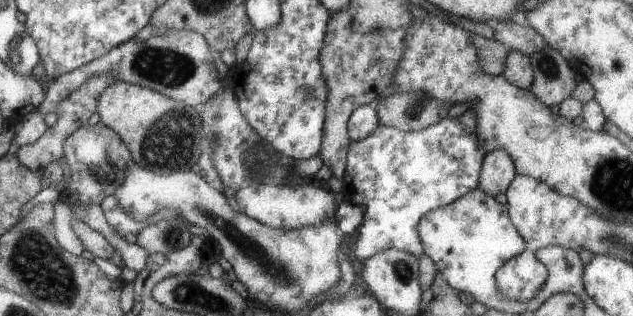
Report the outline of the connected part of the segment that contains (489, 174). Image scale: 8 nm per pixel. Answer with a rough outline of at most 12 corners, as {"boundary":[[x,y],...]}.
{"boundary":[[503,150],[484,155],[477,188],[495,197],[508,189],[515,164]]}

